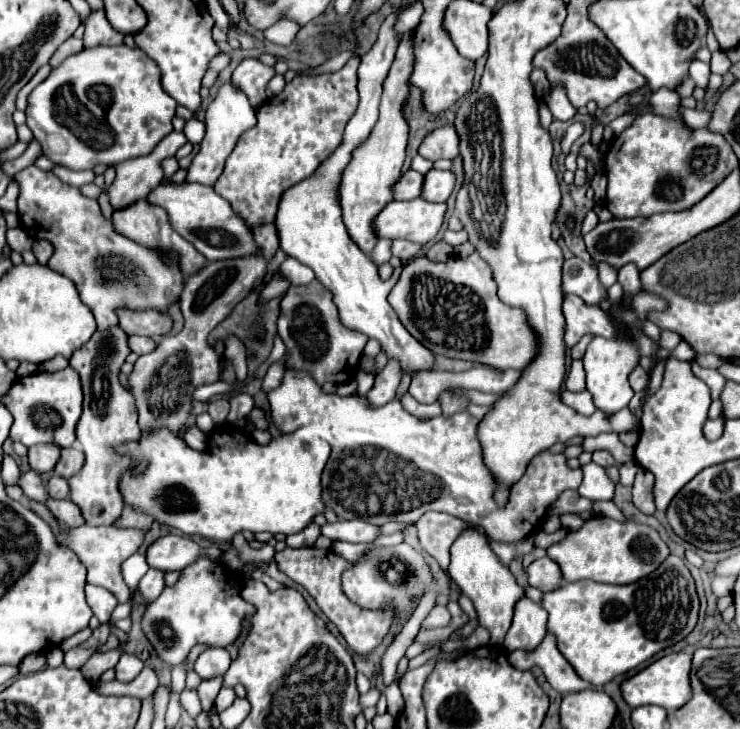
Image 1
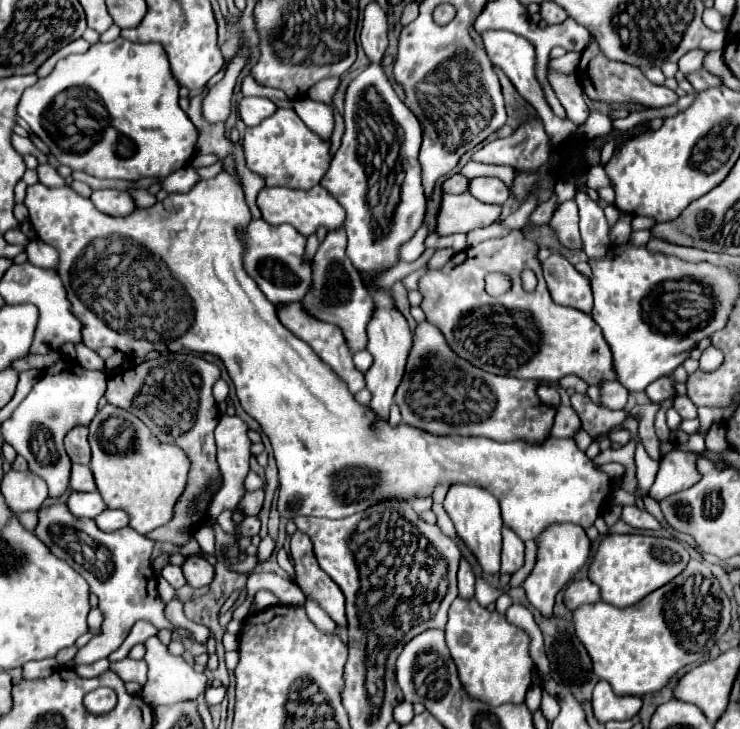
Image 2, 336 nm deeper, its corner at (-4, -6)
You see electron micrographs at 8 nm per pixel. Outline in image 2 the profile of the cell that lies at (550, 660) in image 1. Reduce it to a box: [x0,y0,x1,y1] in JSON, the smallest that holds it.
[522,524,592,616]

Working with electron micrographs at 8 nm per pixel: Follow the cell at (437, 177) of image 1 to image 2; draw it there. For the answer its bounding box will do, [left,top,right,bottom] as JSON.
[470,176,510,204]

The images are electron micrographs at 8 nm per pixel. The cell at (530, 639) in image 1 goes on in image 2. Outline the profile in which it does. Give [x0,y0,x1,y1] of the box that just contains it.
[500,526,524,572]

